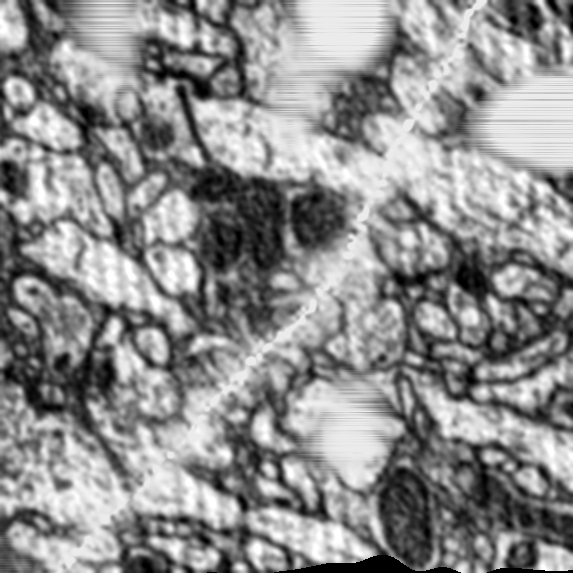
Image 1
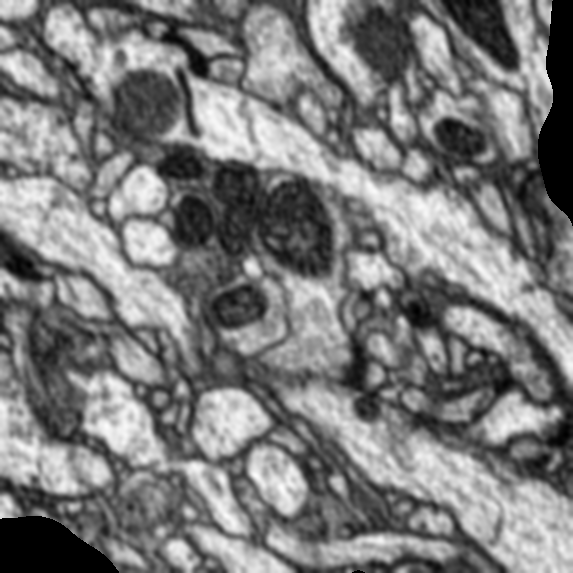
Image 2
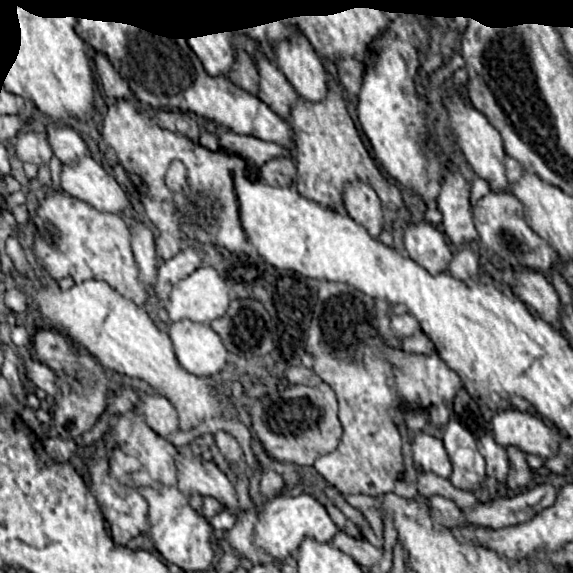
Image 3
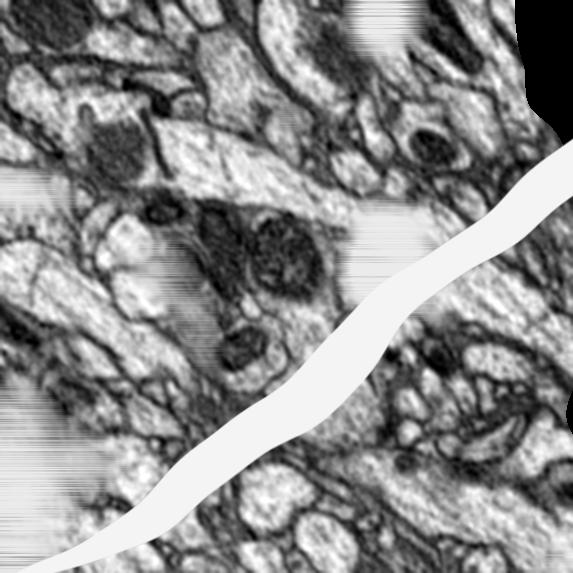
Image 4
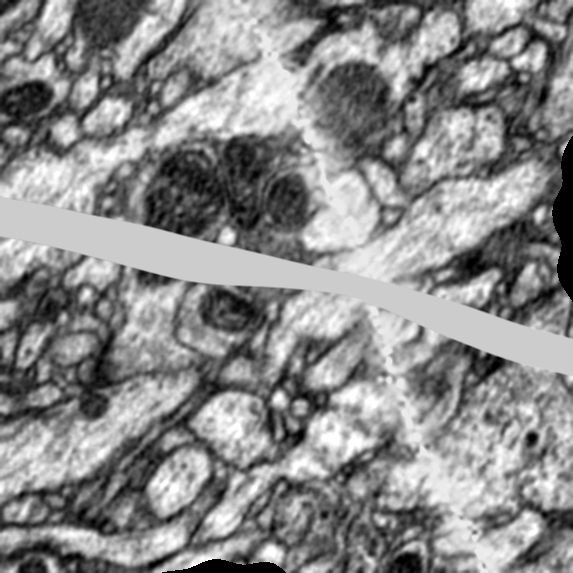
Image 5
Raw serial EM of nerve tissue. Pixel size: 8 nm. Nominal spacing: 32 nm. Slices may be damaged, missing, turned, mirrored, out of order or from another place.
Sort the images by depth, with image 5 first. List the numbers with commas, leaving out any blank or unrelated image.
5, 2, 4, 3, 1

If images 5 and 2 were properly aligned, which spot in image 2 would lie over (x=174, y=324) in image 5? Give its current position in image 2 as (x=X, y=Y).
(x=292, y=321)

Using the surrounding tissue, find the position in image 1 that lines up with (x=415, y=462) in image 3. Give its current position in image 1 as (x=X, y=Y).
(x=422, y=329)

